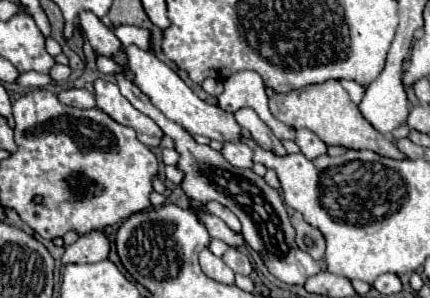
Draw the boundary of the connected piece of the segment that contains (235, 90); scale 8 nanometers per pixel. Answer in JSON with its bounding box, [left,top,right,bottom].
[218,72,294,140]

